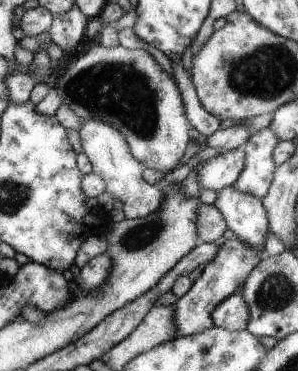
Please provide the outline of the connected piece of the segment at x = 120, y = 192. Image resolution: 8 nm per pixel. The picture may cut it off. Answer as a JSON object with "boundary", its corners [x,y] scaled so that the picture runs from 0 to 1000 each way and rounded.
{"boundary":[[[302,318],[272,326],[262,358],[272,375],[272,410],[295,423],[305,461],[349,485],[349,518],[362,518],[386,542],[403,539],[419,580],[483,585],[530,563],[537,544],[547,542],[540,509],[483,488],[477,461],[487,450],[436,412],[416,367],[393,356],[393,348],[352,326]]]}

